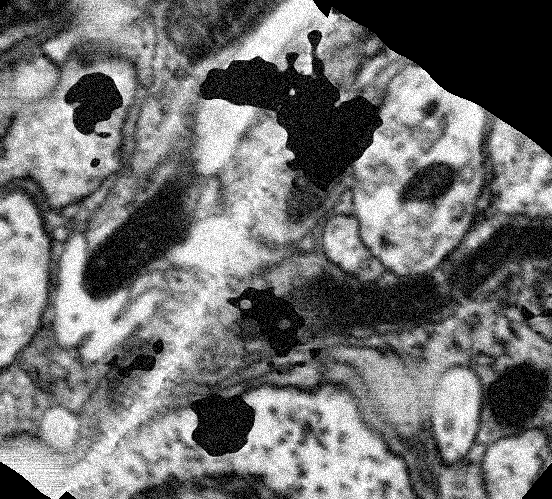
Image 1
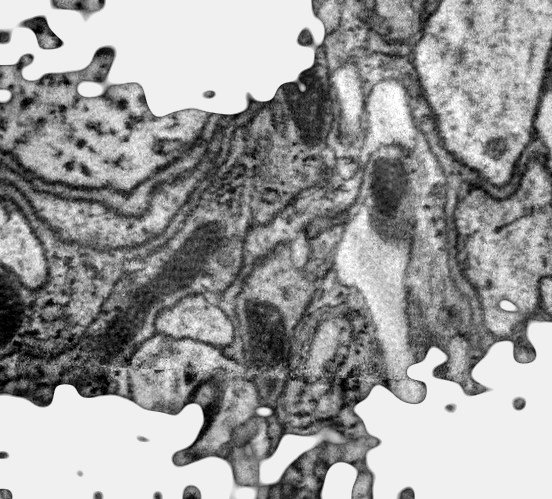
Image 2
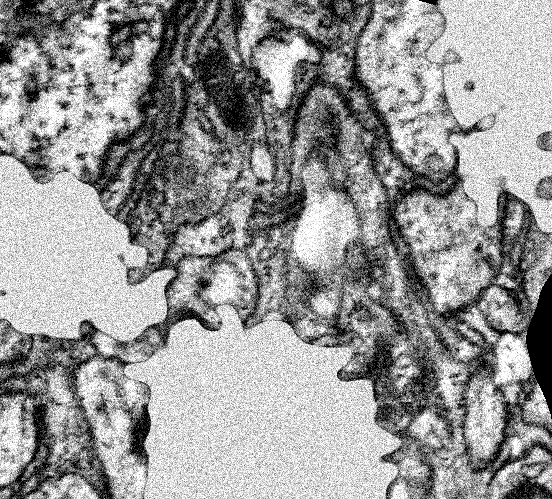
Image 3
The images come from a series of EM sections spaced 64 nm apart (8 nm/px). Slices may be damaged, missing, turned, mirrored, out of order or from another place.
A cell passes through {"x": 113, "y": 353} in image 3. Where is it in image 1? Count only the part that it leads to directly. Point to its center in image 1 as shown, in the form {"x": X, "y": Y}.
{"x": 341, "y": 236}

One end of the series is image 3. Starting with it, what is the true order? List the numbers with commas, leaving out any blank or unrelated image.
3, 2, 1

